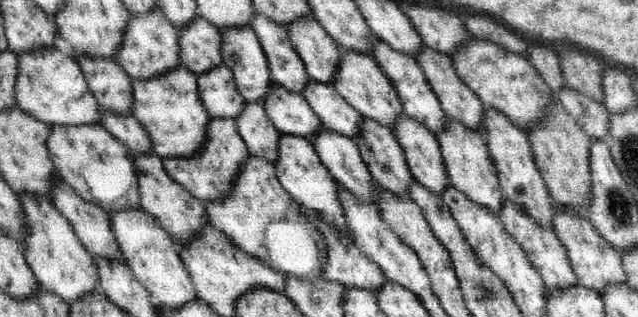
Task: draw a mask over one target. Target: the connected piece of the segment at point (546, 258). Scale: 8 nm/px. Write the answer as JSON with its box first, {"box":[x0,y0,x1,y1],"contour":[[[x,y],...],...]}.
{"box":[497,197,579,292],"contour":[[[506,197],[503,199],[501,215],[497,215],[497,217],[504,223],[505,229],[511,234],[511,237],[514,237],[515,241],[523,248],[529,261],[541,274],[541,278],[549,292],[557,292],[558,290],[579,286],[577,274],[573,272],[573,266],[571,266],[567,250],[552,228],[545,227],[538,221],[525,215],[518,205],[515,205]]]}

